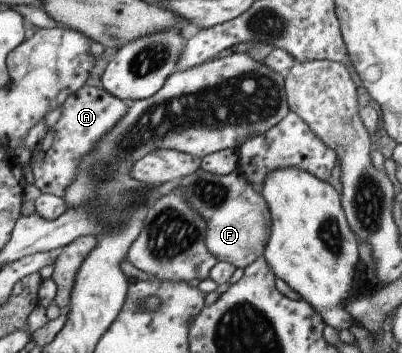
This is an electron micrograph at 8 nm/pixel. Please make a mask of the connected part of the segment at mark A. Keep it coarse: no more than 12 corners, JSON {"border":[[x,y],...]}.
{"border":[[83,85],[30,156],[33,185],[62,198],[78,160],[128,110]]}

